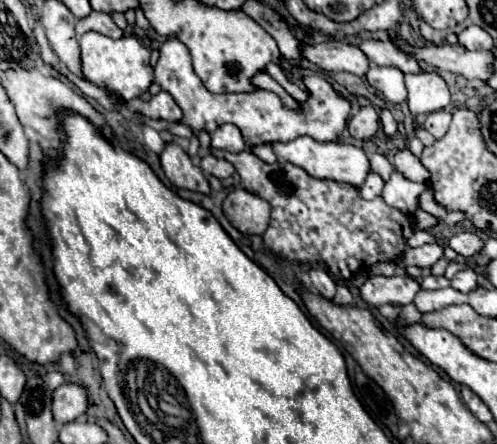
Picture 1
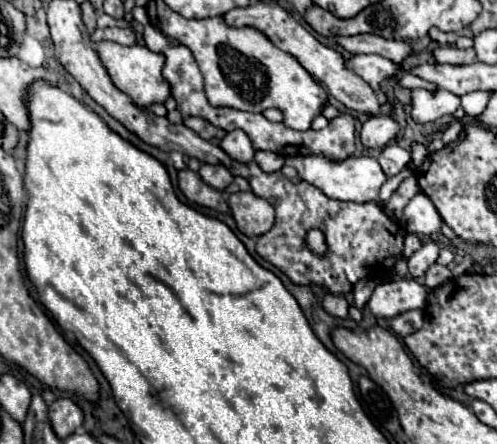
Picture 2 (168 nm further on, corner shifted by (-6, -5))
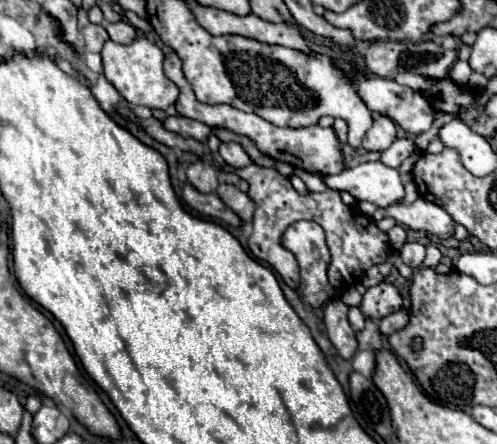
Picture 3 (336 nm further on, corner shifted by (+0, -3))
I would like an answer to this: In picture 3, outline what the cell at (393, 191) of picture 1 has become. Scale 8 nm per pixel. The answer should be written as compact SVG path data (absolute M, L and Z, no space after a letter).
M418 198L412 204L394 204L388 208L378 208L374 214L374 220L382 218L394 218L398 224L404 224L414 230L430 232L436 238L450 240L454 238L454 220L444 212L440 206Z

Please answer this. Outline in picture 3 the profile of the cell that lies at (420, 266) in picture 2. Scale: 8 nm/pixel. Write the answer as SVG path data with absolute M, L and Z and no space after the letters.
M406 242L402 248L400 248L400 258L406 266L410 266L412 270L418 270L422 266L422 260L424 260L424 254L426 254L426 248L420 244L420 242Z

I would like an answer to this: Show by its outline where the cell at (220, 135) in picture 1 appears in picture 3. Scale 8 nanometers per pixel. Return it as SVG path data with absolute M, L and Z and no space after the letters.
M230 142L230 144L220 144L220 156L222 156L222 160L228 164L228 166L232 166L232 168L244 168L244 166L248 166L252 160L250 160L250 156L242 150L242 146L240 144L236 144L236 142Z

